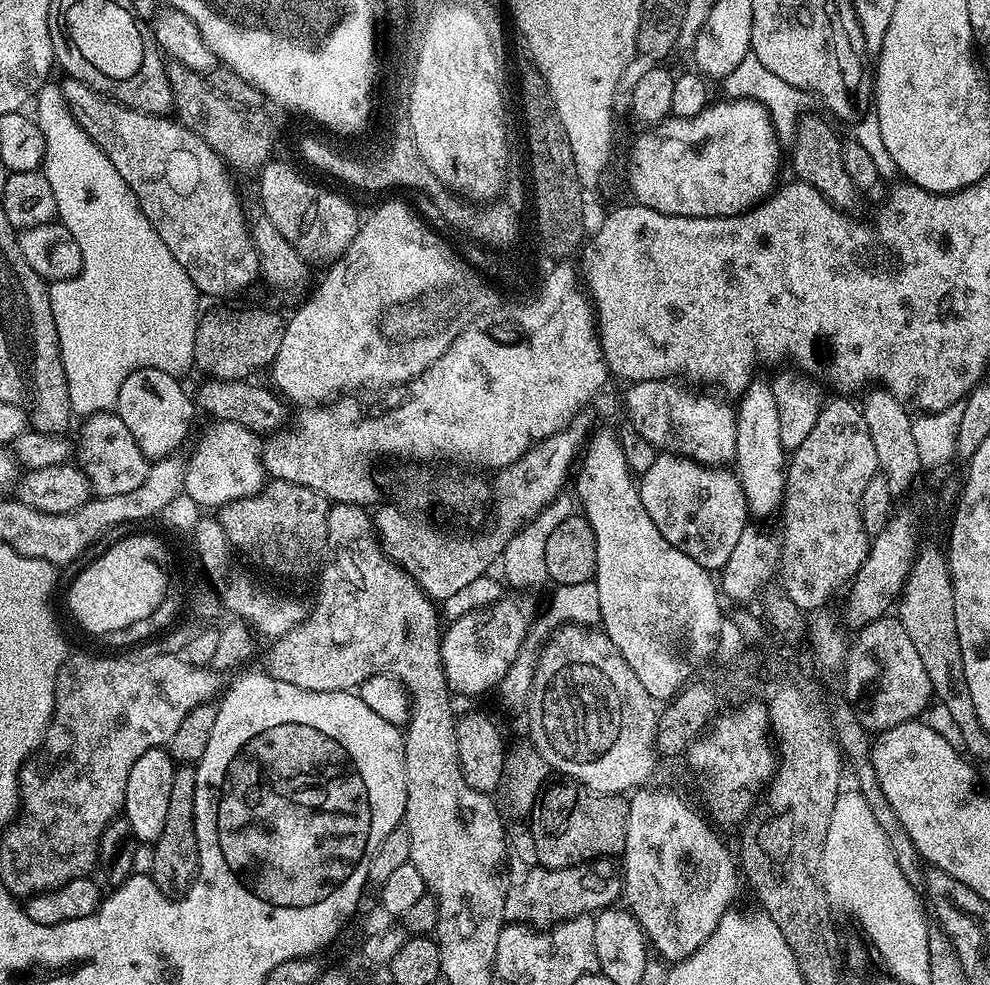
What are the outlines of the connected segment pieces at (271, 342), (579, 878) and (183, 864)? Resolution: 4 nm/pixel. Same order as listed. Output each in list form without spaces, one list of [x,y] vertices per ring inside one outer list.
[[[264,308],[205,309],[197,319],[193,363],[213,379],[247,379],[252,372],[269,367],[276,359],[278,350],[281,349],[282,335],[285,334],[285,323],[283,315]]]
[[[611,859],[590,860],[587,864],[575,864],[569,868],[529,867],[525,876],[504,893],[504,919],[513,924],[526,924],[530,928],[543,930],[551,928],[575,916],[595,914],[602,908],[613,907],[622,896],[622,872]]]
[[[177,767],[174,782],[170,782],[170,807],[166,810],[166,822],[162,826],[162,834],[158,834],[158,838],[154,841],[154,866],[150,873],[155,891],[165,898],[183,897],[184,893],[192,887],[192,881],[200,871],[194,818],[195,785],[195,767]]]

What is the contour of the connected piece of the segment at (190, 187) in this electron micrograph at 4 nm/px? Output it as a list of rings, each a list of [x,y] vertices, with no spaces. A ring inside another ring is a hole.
[[[81,80],[65,81],[62,87],[72,116],[114,162],[114,170],[130,186],[142,214],[166,242],[166,250],[190,274],[197,293],[232,296],[258,280],[260,259],[248,229],[250,220],[244,217],[240,196],[228,177],[230,169],[220,155],[182,122],[117,104]]]

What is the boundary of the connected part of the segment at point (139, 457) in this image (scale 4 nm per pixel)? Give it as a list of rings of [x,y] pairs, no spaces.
[[[115,411],[95,412],[83,421],[80,428],[80,445],[75,445],[74,456],[78,467],[88,476],[93,493],[97,497],[110,494],[130,494],[137,486],[142,486],[150,467],[150,461],[138,450],[138,442],[134,442],[134,434],[117,416]]]

